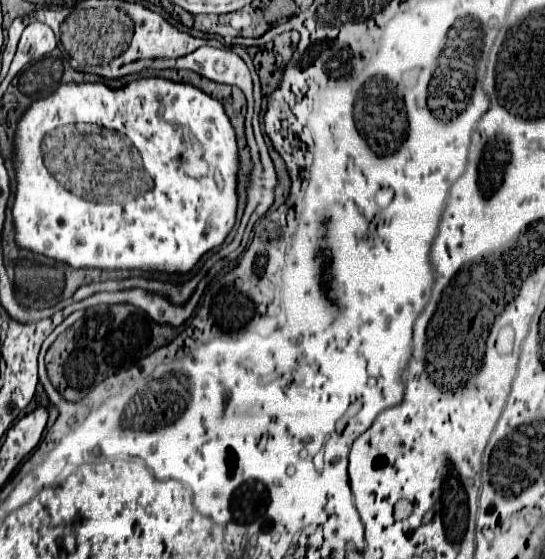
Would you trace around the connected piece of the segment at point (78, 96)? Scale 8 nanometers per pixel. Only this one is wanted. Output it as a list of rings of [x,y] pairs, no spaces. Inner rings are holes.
[[[163,77],[133,79],[121,89],[113,89],[113,87],[109,87],[101,81],[95,81],[95,83],[91,83],[91,81],[87,81],[87,83],[75,83],[75,81],[61,83],[51,95],[39,97],[37,101],[33,101],[25,109],[25,113],[19,117],[17,127],[15,127],[13,169],[15,169],[15,177],[17,177],[17,195],[15,195],[15,201],[13,201],[13,211],[11,211],[13,231],[15,231],[13,239],[15,239],[15,245],[19,249],[27,249],[31,253],[45,255],[45,257],[49,257],[53,261],[59,261],[59,263],[65,263],[73,269],[127,269],[127,271],[141,269],[141,271],[147,271],[147,273],[161,271],[161,273],[183,275],[183,273],[189,273],[207,251],[211,251],[215,247],[221,247],[225,237],[233,229],[235,217],[237,217],[237,203],[239,203],[239,193],[237,193],[239,167],[241,167],[241,161],[239,161],[237,137],[235,137],[235,129],[233,129],[233,125],[231,125],[231,121],[225,113],[223,103],[215,97],[209,97],[205,91],[201,91],[195,85],[177,83],[177,81],[163,79]],[[139,155],[143,157],[143,163],[141,163]],[[43,157],[45,157],[47,167],[43,165]],[[109,182],[113,182],[111,189],[108,187]]]

